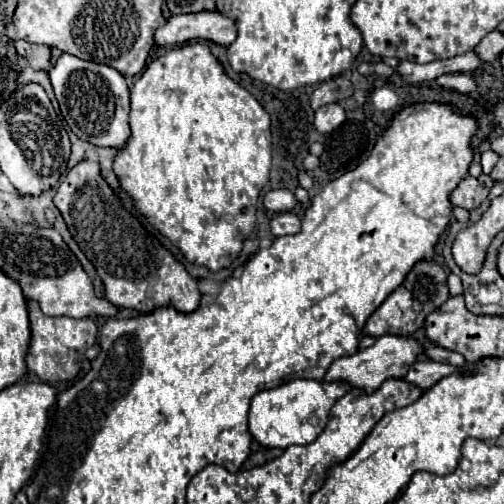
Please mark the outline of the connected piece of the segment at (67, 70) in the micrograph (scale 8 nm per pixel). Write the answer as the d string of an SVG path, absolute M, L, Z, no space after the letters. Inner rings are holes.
M64 53L56 65L48 71L60 111L68 127L82 139L96 147L122 149L130 137L128 111L130 111L130 91L126 77L108 65L98 65L92 61L82 61L74 55Z

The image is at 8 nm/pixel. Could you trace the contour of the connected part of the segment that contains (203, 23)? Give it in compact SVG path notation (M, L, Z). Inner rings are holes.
M198 11L188 15L172 15L164 27L156 31L156 45L176 45L190 39L208 39L220 45L230 45L238 37L236 21L220 11Z

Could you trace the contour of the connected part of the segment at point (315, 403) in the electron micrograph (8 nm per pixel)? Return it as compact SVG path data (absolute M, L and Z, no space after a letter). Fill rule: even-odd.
M290 379L278 387L258 391L250 403L250 433L256 441L266 447L286 449L290 445L308 445L312 443L324 429L328 421L330 407L346 395L350 389L344 381L316 381L316 379ZM310 415L318 417L316 425L308 423Z

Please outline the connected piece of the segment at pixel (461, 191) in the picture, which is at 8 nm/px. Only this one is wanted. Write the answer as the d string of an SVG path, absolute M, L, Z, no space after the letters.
M468 175L456 187L456 191L450 195L450 201L456 207L464 207L464 209L472 211L472 209L480 207L486 201L492 185L494 185L494 181L488 175L480 175L480 177L470 177Z

